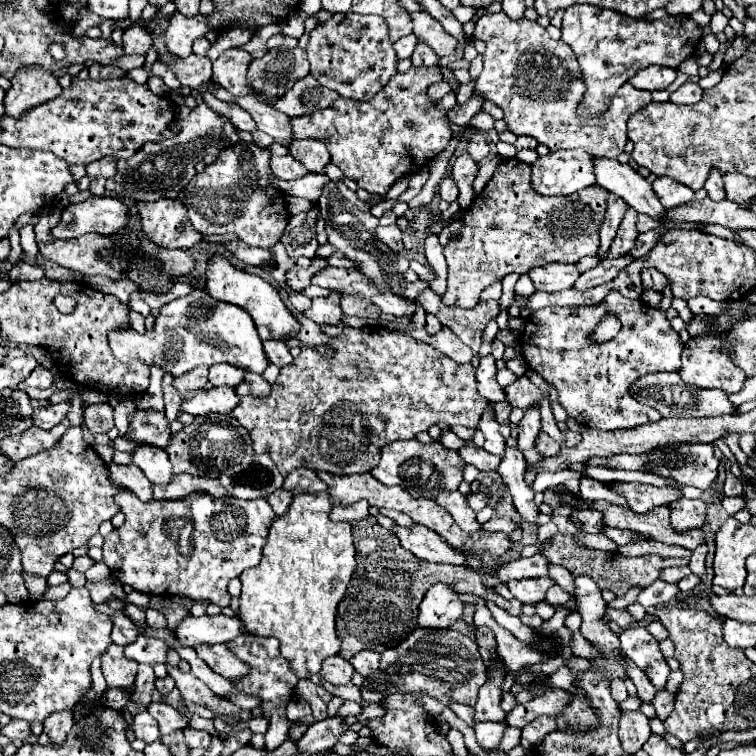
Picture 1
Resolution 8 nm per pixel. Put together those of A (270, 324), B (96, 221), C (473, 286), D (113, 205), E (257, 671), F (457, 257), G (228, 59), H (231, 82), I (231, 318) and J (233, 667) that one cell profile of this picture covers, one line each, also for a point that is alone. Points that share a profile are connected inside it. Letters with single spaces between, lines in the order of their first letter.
A
B D
C F
E
G H
I
J

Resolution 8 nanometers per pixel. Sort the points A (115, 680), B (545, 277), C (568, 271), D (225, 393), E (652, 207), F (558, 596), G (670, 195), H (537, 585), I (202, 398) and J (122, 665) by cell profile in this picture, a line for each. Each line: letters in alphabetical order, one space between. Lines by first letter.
A J
B C
D I
E
F
G
H

